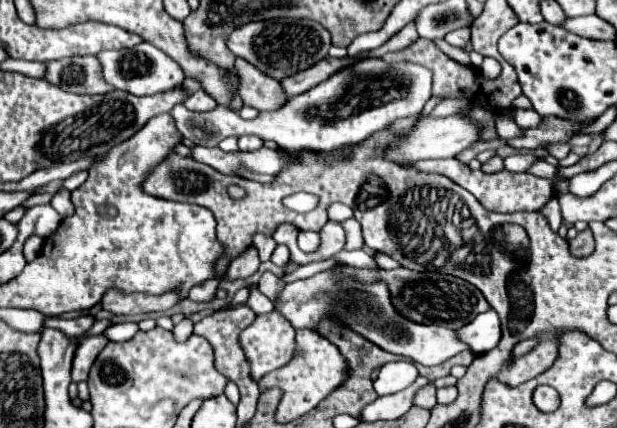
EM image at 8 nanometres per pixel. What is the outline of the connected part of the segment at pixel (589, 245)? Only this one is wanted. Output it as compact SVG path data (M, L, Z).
M584 230L574 240L568 240L568 244L570 244L570 254L576 258L582 258L582 256L588 256L592 252L594 236L590 230Z

